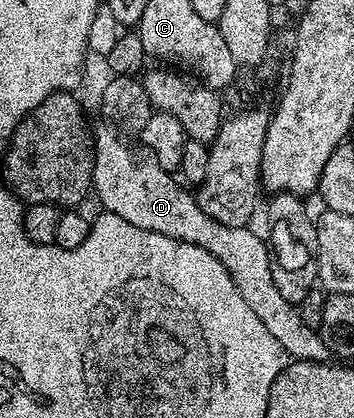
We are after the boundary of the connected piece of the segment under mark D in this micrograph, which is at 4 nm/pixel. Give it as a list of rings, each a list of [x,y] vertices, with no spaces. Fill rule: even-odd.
[[[105,127],[92,136],[92,192],[110,212],[109,215],[124,218],[132,226],[164,234],[184,244],[196,245],[212,254],[228,270],[244,302],[276,338],[285,355],[294,360],[325,363],[331,355],[322,337],[300,320],[297,307],[284,298],[272,279],[270,252],[265,239],[252,232],[251,227],[230,227],[216,222],[203,212],[197,197],[187,187],[181,183],[178,185],[170,177],[173,175],[167,169],[150,158],[138,160],[137,154],[122,144],[123,137],[113,127]]]

